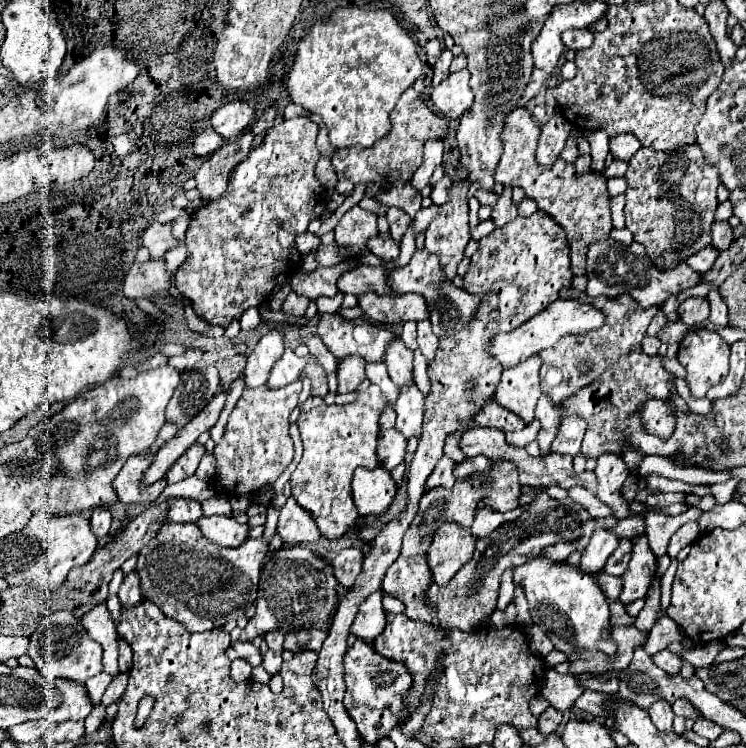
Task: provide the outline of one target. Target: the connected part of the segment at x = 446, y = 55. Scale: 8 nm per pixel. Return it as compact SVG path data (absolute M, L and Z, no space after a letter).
M445 50L445 52L437 58L437 62L435 62L435 66L433 66L433 86L441 84L441 82L449 76L449 66L451 66L451 60L453 60L451 50Z

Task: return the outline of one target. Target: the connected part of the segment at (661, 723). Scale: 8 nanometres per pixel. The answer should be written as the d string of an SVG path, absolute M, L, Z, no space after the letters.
M664 699L655 702L648 710L653 724L661 730L661 732L669 732L671 730L671 722L675 717L671 704Z

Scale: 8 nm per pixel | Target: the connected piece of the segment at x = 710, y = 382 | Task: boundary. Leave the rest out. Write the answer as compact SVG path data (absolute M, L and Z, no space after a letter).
M695 326L685 334L677 358L687 370L687 386L695 398L703 398L729 372L729 344L705 326Z

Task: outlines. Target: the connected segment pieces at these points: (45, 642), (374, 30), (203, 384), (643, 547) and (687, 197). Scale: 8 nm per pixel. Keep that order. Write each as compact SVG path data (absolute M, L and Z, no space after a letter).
M59 610L45 616L41 620L41 626L37 628L37 632L33 632L29 640L31 642L27 648L27 656L35 660L37 670L47 678L67 678L67 680L83 684L87 678L103 670L101 646L89 638L85 628L81 628L81 618L73 616L71 612Z
M337 8L331 12L331 22L317 20L305 38L297 44L297 56L287 78L287 90L295 104L301 104L311 114L319 114L329 128L329 140L333 148L345 146L373 146L377 138L391 130L389 112L395 108L399 96L421 76L423 62L417 56L415 42L397 24L387 10L361 10L361 8Z
M215 366L183 372L181 384L177 386L167 406L165 412L167 418L175 422L179 428L185 426L197 412L205 408L205 404L215 396L217 388L219 388L219 372Z
M647 536L635 538L633 540L633 558L629 562L627 572L621 576L623 578L623 590L619 596L621 602L631 604L639 598L645 598L651 588L655 570L657 570L657 560L647 544Z
M679 144L677 148L669 148L667 152L655 152L651 148L641 148L629 160L629 168L625 174L627 190L625 190L625 226L633 232L635 242L643 244L655 264L677 264L683 258L693 254L693 248L707 248L711 244L711 224L715 220L717 208L717 186L721 184L717 168L713 168L701 156L701 148L697 144Z

